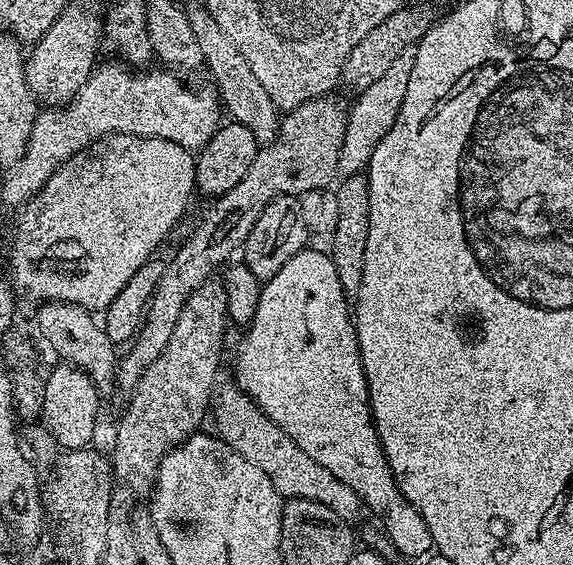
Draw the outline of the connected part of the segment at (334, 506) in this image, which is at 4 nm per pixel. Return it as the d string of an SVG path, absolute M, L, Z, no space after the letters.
M233 390L224 392L222 404L218 408L215 406L212 411L212 419L218 422L216 431L220 438L232 449L236 449L240 457L252 461L252 465L256 465L256 469L260 469L260 473L272 481L279 495L286 499L308 498L309 501L318 501L325 508L332 509L337 517L351 525L357 524L362 511L364 515L364 504L356 489L344 485L340 477L332 477L324 465L312 461L312 457L308 457L308 453L304 453L304 449L300 449L300 445L296 445L296 441L292 441L284 429L277 427L245 391Z

